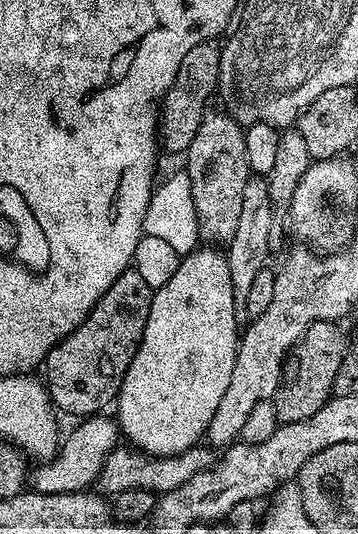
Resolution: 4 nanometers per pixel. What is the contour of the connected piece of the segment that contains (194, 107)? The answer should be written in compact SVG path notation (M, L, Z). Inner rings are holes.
M207 41L199 46L193 46L185 59L181 62L181 70L174 79L173 86L163 99L160 109L160 128L158 130L160 145L173 153L186 153L187 148L197 130L200 129L204 114L208 109L209 98L216 93L220 78L220 56L222 47L216 41ZM187 60L193 60L187 66ZM187 72L193 74L215 74L215 76L187 76Z

